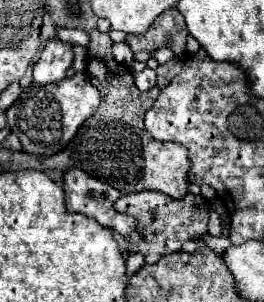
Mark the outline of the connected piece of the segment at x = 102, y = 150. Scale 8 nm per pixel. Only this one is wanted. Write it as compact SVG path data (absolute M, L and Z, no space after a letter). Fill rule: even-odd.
M100 30L90 32L92 44L88 54L98 54L88 60L88 76L90 84L100 92L100 106L92 118L88 118L74 140L66 146L64 152L52 156L48 164L52 168L68 170L82 168L84 172L112 184L122 194L156 190L170 198L184 198L188 194L188 170L190 160L184 146L176 142L158 142L148 136L144 128L144 114L150 110L154 100L160 94L160 88L152 88L148 92L140 92L134 86L132 74L126 66L116 64L110 52L112 40L108 34Z

